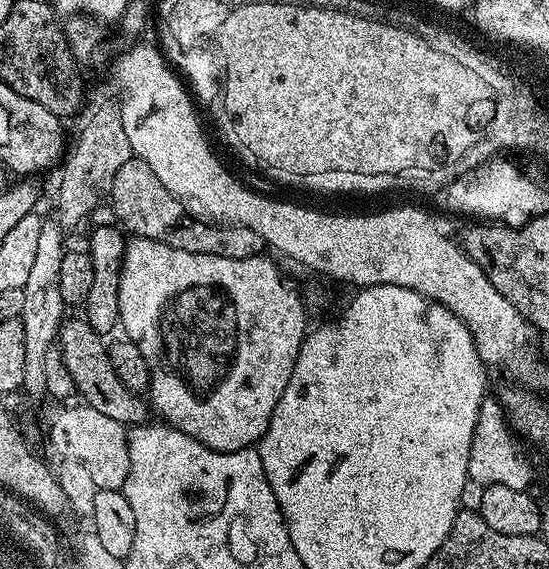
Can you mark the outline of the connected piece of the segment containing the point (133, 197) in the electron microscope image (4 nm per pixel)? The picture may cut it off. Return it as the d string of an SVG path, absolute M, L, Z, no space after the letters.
M135 156L116 171L110 184L108 204L114 209L117 224L127 234L168 243L168 247L180 247L180 251L220 255L224 259L248 259L259 256L267 248L266 240L256 235L256 231L248 231L248 227L216 225L191 217L182 202L167 191L160 179L156 179L152 167Z

